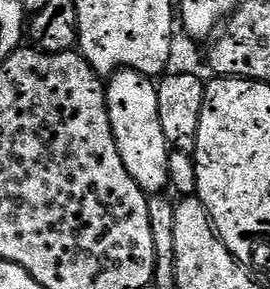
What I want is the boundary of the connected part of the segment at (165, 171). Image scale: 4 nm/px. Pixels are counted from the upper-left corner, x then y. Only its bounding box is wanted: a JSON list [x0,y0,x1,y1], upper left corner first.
[105,70,173,194]

